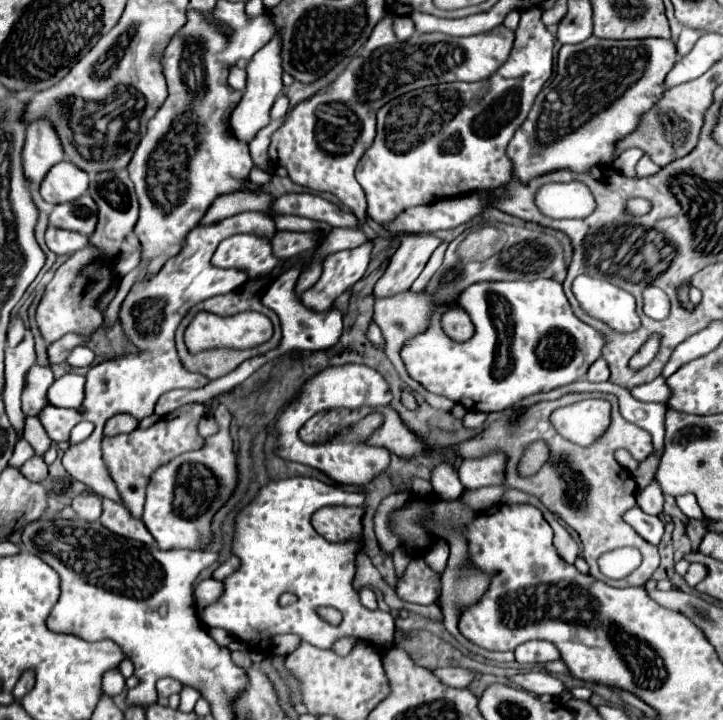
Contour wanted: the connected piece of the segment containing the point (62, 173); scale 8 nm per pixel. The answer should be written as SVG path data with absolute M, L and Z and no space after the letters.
M68 160L56 164L40 186L40 196L50 204L62 204L80 198L88 190L88 174Z

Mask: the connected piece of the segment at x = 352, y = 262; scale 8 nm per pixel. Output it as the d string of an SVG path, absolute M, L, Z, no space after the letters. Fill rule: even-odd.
M366 242L352 250L342 250L326 256L324 270L314 288L302 294L302 304L316 312L330 310L336 296L354 286L368 270L372 254L372 242Z

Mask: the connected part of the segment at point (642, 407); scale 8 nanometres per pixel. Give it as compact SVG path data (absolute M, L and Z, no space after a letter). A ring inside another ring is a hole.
M587 380L577 381L547 393L531 395L510 408L530 407L540 401L558 399L570 392L593 391L610 392L610 394L614 394L614 396L618 398L618 402L620 402L620 414L622 414L628 422L636 424L636 426L640 426L640 428L644 428L644 430L648 430L648 432L652 434L654 452L664 448L664 414L666 414L666 408L668 408L668 406L662 404L662 402L652 402L652 404L638 402L638 400L634 400L634 398L630 396L630 392L628 392L626 388L622 388L620 384L614 384L614 382L590 383Z

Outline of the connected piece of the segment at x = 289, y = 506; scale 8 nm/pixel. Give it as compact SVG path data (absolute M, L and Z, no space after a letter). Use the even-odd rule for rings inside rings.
M292 478L282 482L270 482L266 488L260 490L260 494L254 498L250 506L246 506L240 516L236 518L236 536L232 550L242 560L242 568L228 576L224 580L224 594L222 598L204 608L204 624L208 628L224 628L230 634L234 634L240 642L248 644L252 652L268 652L272 644L270 636L274 634L298 634L304 642L310 642L316 648L332 648L332 644L342 636L360 636L364 640L370 640L381 647L391 647L394 640L395 621L388 612L376 609L375 612L364 608L360 604L358 592L352 588L354 578L354 558L358 554L356 542L344 542L344 544L332 544L324 540L318 532L314 532L310 516L322 508L322 506L361 506L364 504L364 495L355 492L347 492L336 488L332 484L304 484L304 478ZM282 592L292 592L298 596L300 602L280 608L278 598ZM318 606L334 606L342 612L344 620L340 626L330 626L324 622L318 614ZM256 632L256 640L260 642L248 642L248 634Z

